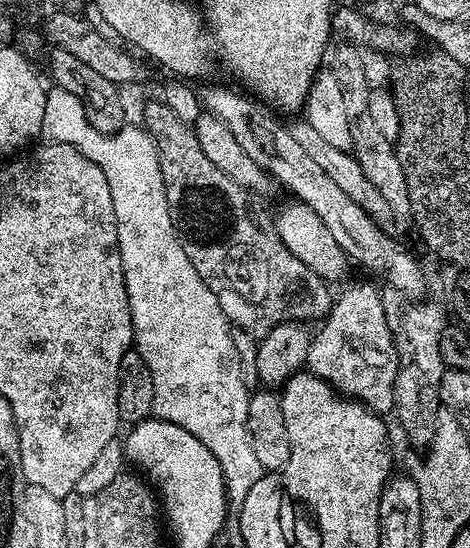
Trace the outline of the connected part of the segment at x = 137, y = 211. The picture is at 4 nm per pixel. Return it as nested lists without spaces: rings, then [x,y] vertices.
[[[59,86],[46,91],[41,137],[76,148],[85,158],[96,163],[100,172],[104,172],[104,180],[108,180],[108,188],[112,188],[112,204],[116,208],[118,247],[132,312],[133,349],[147,364],[152,387],[155,388],[153,417],[180,424],[180,428],[192,432],[196,440],[207,446],[208,452],[220,460],[220,472],[224,472],[226,481],[227,503],[231,507],[241,508],[244,496],[252,492],[256,480],[260,480],[264,473],[260,460],[256,460],[256,452],[252,452],[252,440],[246,427],[251,391],[244,388],[241,380],[240,357],[230,335],[232,324],[220,308],[220,300],[212,296],[212,288],[208,288],[208,284],[200,280],[200,272],[192,268],[192,260],[188,260],[188,252],[184,252],[182,241],[178,238],[164,192],[164,180],[160,176],[156,144],[138,124],[127,124],[117,134],[101,134],[87,119],[80,100]]]

